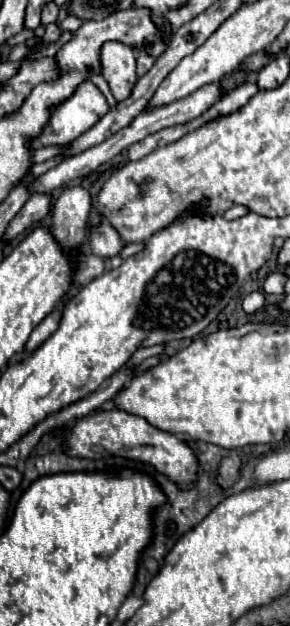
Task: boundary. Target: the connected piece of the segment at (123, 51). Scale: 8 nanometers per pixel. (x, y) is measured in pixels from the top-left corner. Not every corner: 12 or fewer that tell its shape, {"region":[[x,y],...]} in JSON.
{"region":[[120,41],[100,47],[100,73],[116,101],[138,81],[134,49]]}

